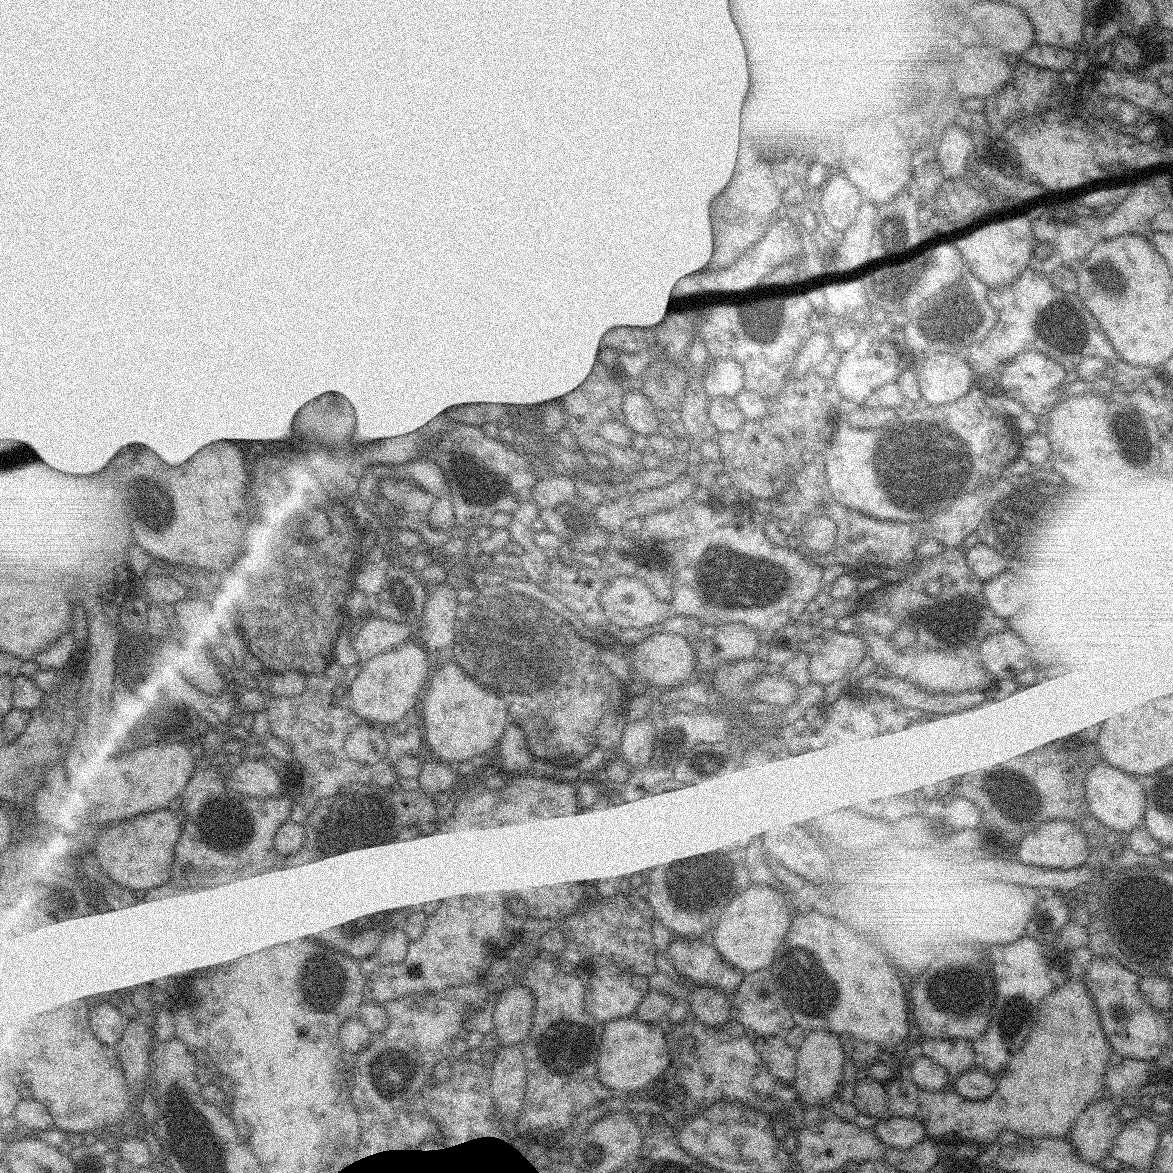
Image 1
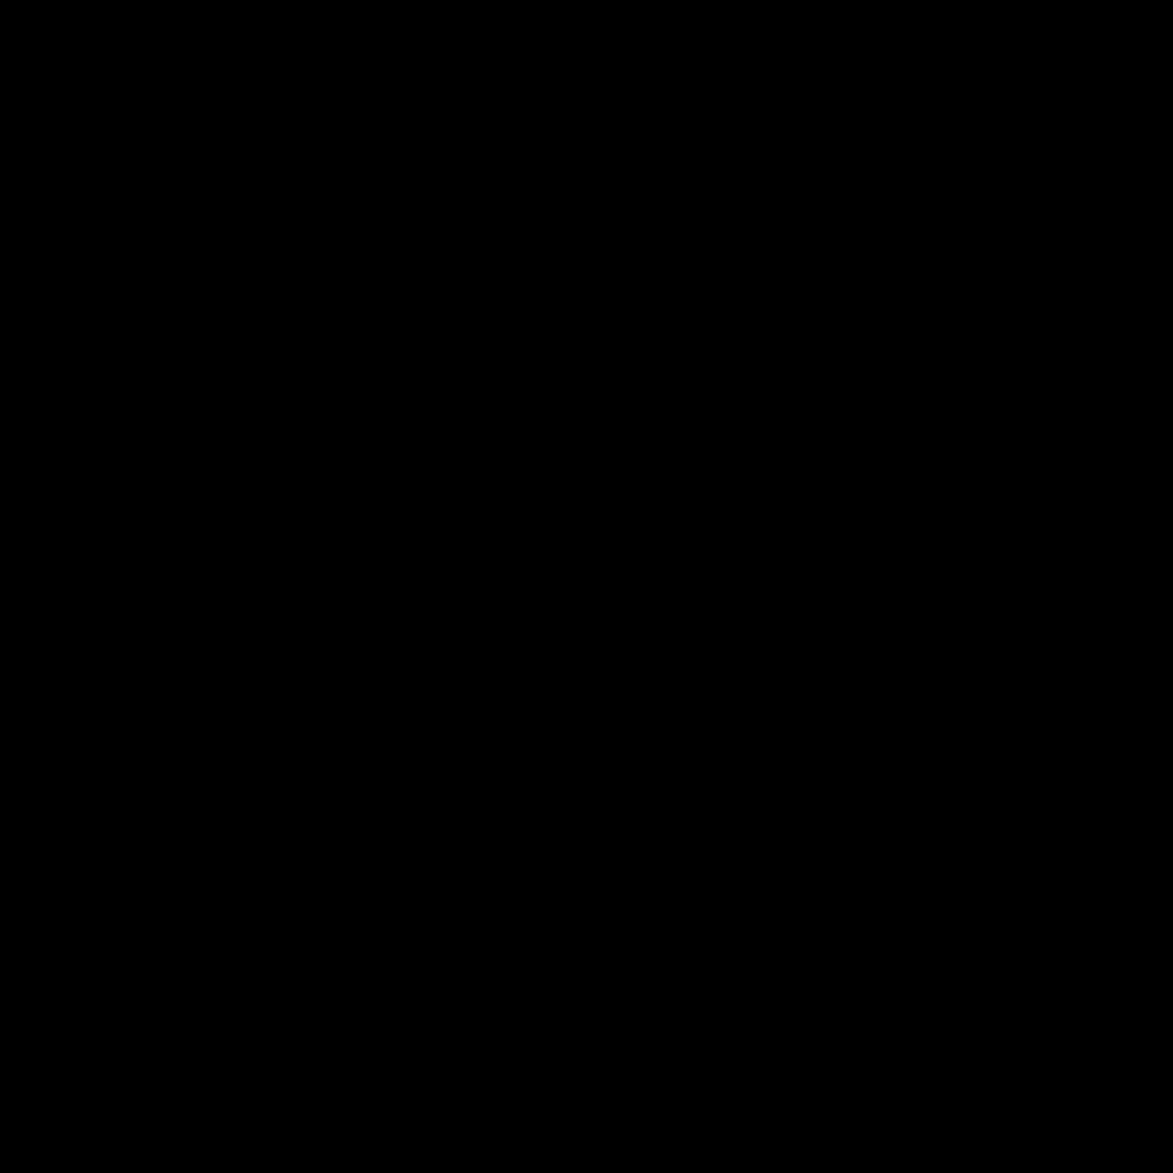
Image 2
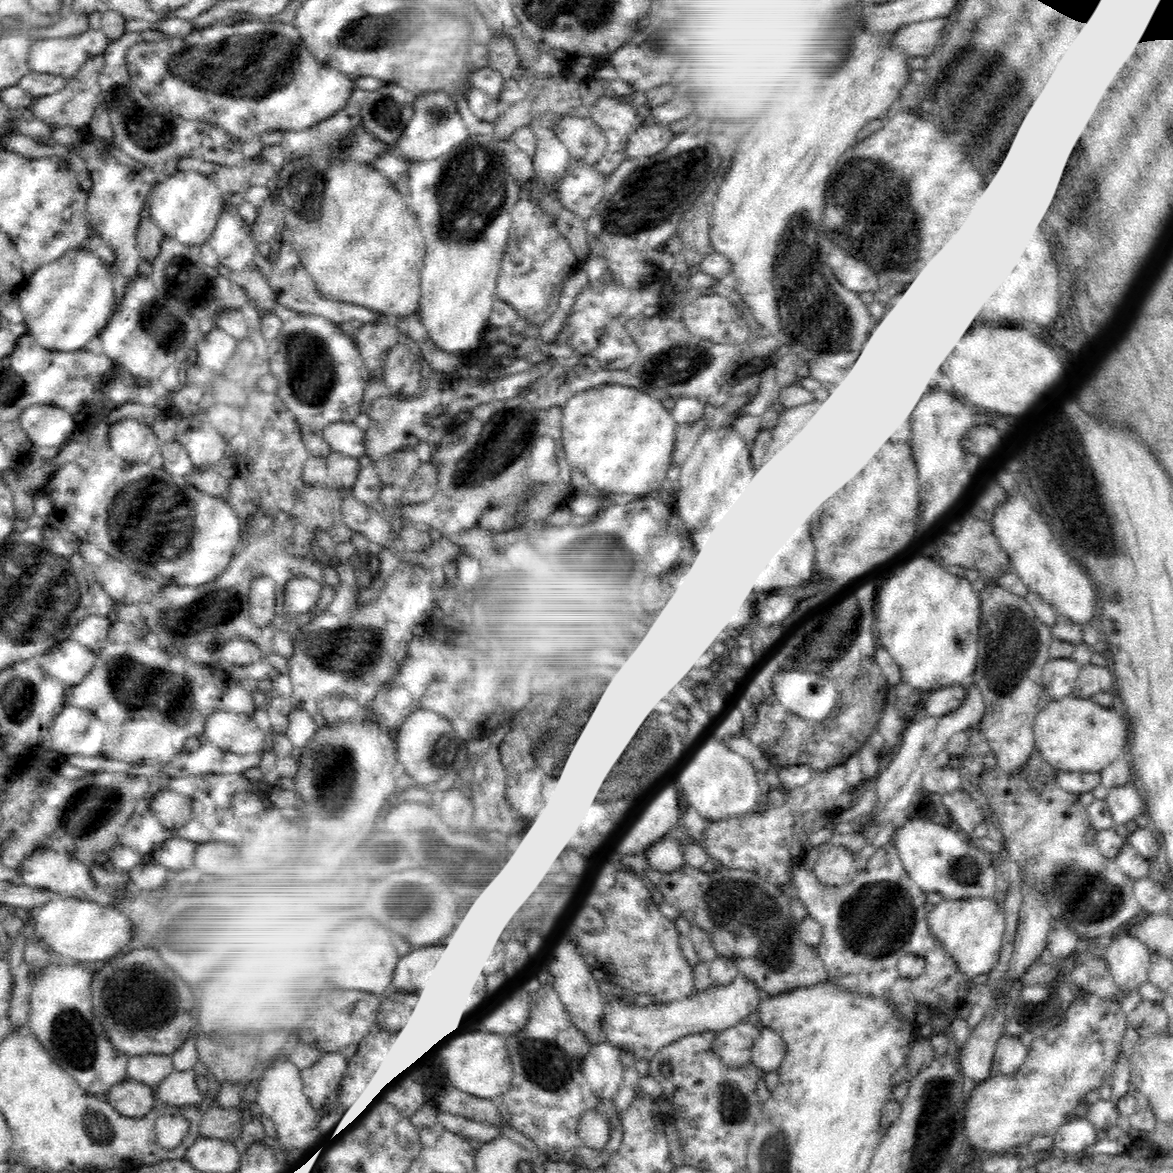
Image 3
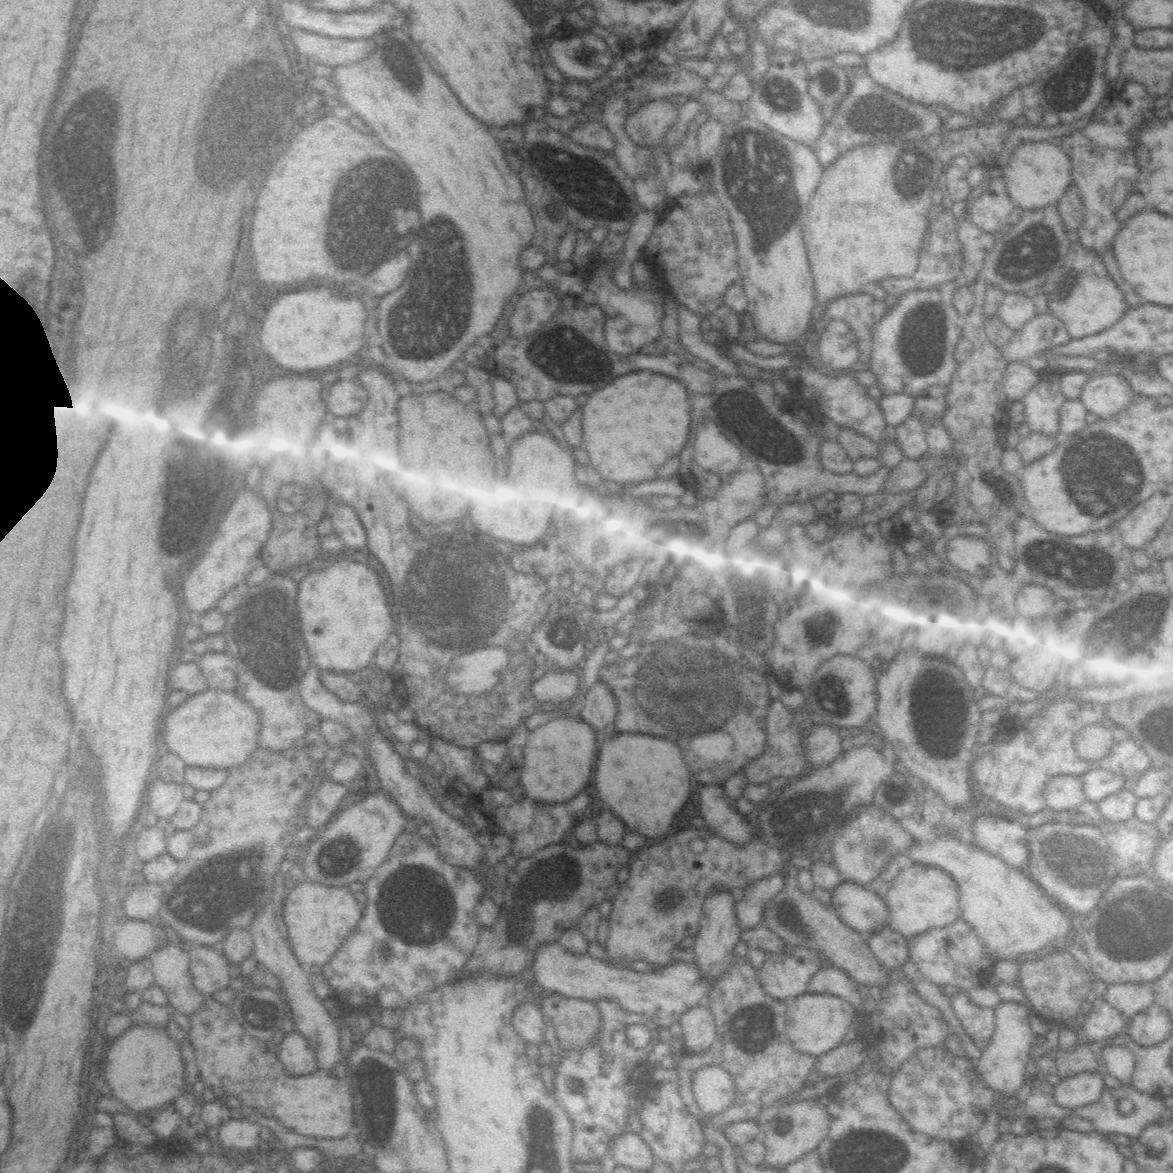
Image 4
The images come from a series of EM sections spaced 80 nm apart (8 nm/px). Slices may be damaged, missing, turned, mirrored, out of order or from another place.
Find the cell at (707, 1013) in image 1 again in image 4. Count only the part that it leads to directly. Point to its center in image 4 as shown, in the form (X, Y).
(890, 948)

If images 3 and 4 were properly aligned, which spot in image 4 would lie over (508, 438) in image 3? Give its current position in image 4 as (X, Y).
(741, 419)

